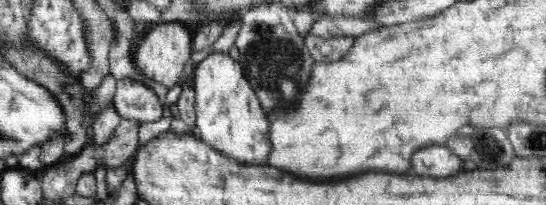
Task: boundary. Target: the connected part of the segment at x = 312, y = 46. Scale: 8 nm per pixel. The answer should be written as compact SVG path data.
M308 33L304 44L314 60L319 62L334 62L340 60L354 43L353 36L335 36L331 38L317 37Z

